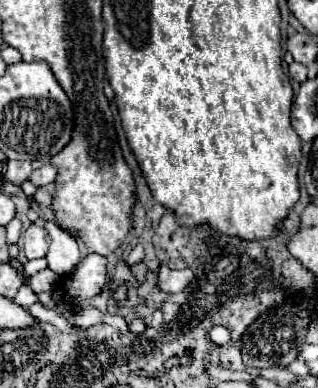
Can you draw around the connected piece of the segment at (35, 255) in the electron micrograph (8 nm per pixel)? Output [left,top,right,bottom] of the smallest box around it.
[23,225,51,259]

